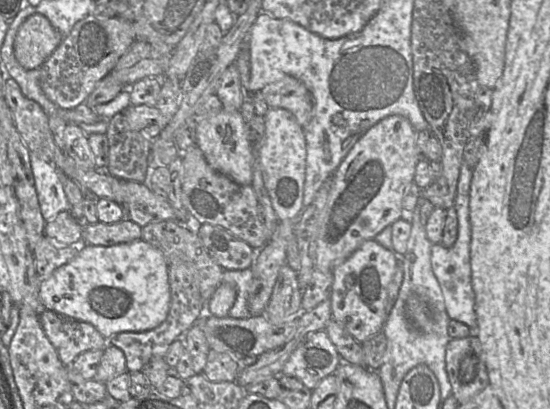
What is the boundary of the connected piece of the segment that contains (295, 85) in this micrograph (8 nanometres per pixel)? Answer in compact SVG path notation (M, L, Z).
M294 77L266 85L261 91L269 108L283 108L291 112L305 127L312 117L313 98L306 86Z

